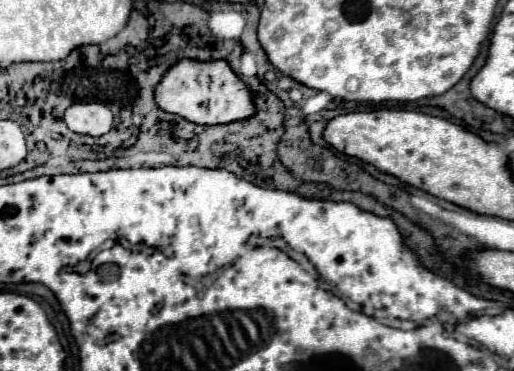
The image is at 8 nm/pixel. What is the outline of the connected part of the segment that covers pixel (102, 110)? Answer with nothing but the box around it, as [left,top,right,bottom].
[65,102,113,138]

